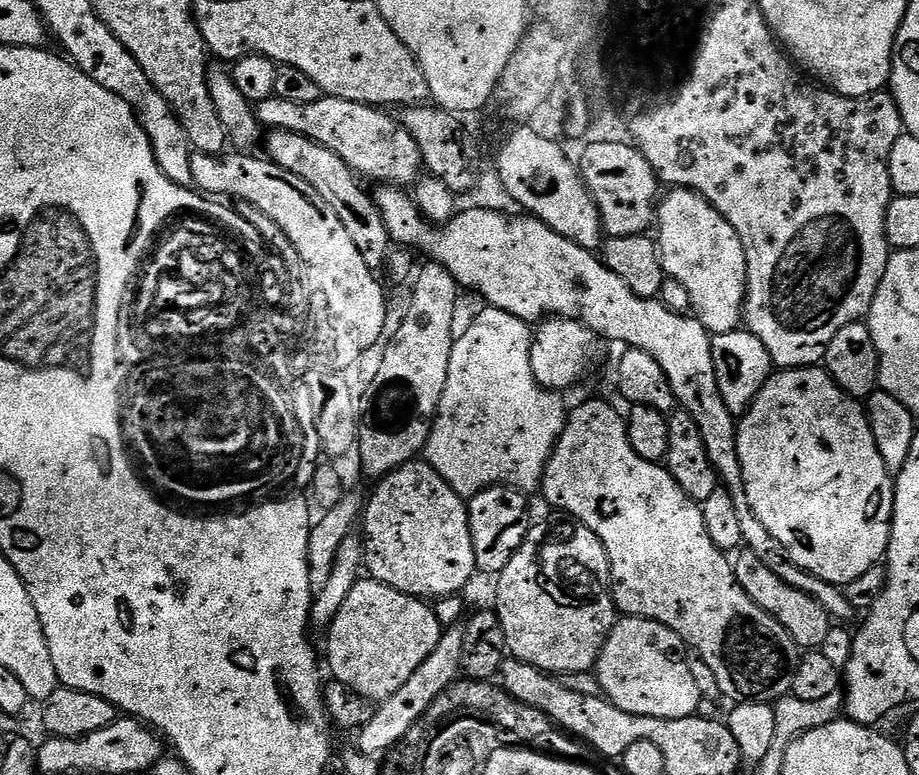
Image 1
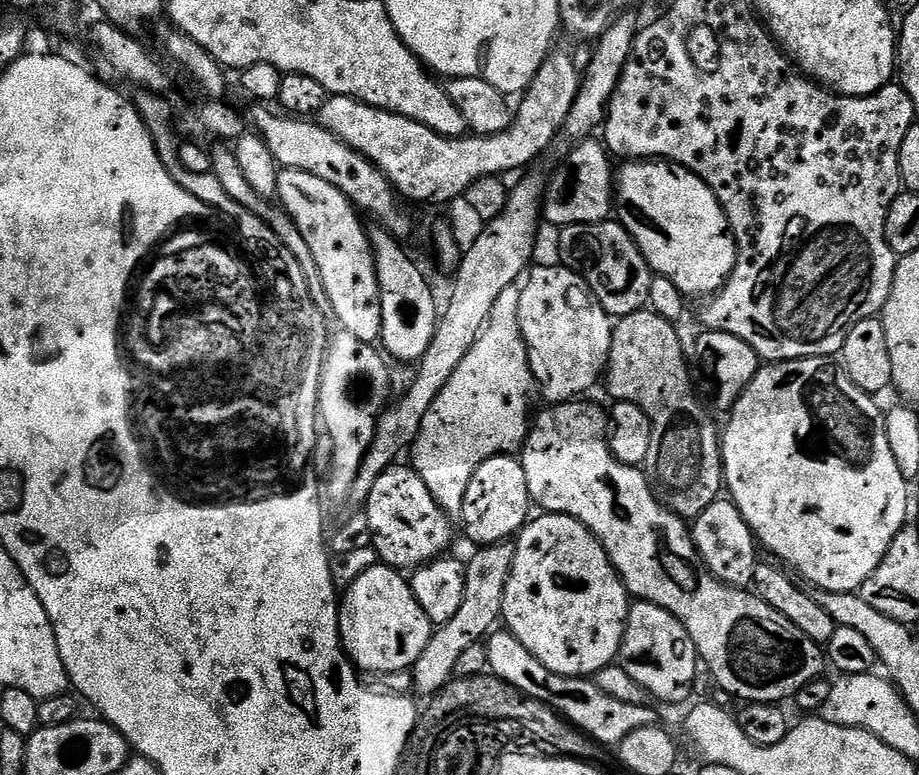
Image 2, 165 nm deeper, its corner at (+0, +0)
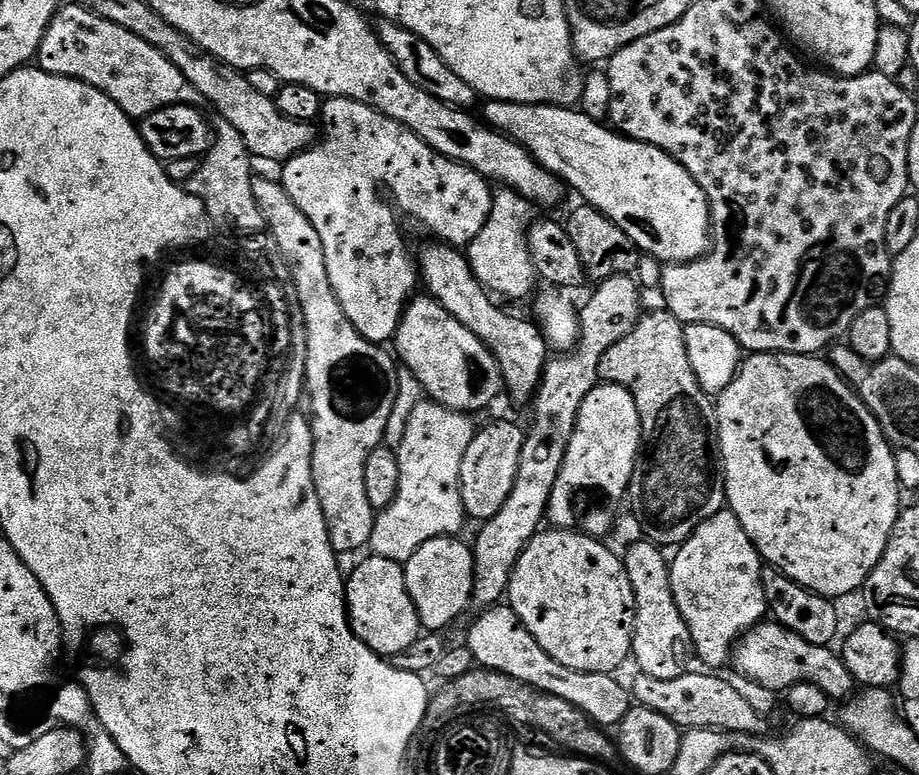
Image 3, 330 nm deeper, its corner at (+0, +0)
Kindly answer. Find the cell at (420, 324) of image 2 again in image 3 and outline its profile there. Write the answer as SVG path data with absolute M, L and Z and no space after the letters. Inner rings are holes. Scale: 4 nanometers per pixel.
M427 294L420 295L408 301L394 337L399 363L412 371L413 378L424 387L423 395L435 404L469 414L490 407L505 391L496 355L438 301Z

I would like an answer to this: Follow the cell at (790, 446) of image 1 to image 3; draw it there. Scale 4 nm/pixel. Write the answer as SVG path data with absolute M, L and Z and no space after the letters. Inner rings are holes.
M758 352L749 355L741 363L740 372L734 378L734 382L730 382L730 386L726 386L726 390L715 401L716 432L727 507L736 515L738 522L742 522L742 530L746 530L750 542L754 542L754 546L760 552L761 561L765 565L777 568L803 588L809 588L819 596L835 598L863 589L864 583L868 581L868 575L882 558L896 519L900 517L902 489L898 482L898 470L894 470L896 452L882 434L874 414L870 414L870 410L860 401L860 397L848 385L848 381L831 363L827 359L820 359L824 358L819 355L799 356L789 352Z

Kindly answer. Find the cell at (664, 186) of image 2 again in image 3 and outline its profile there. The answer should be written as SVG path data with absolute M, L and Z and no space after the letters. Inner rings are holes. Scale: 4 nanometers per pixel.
M489 100L483 105L484 116L482 120L487 127L500 132L503 136L507 136L509 140L515 144L521 144L533 158L536 163L540 164L546 171L553 172L554 175L559 176L564 181L569 189L572 188L581 196L583 203L590 208L596 208L606 218L614 221L624 233L627 234L631 240L640 247L641 253L650 255L656 260L663 262L665 265L669 264L689 264L692 260L699 260L701 256L707 253L710 247L710 233L712 230L712 215L708 209L708 199L702 190L702 186L698 186L698 182L694 182L694 178L678 163L674 158L670 158L670 154L666 154L662 150L658 150L658 146L650 146L643 144L637 140L629 140L627 136L617 134L615 131L609 130L607 132L605 125L598 121L592 121L586 113L577 110L572 106L561 106L559 104L508 104L504 100Z

